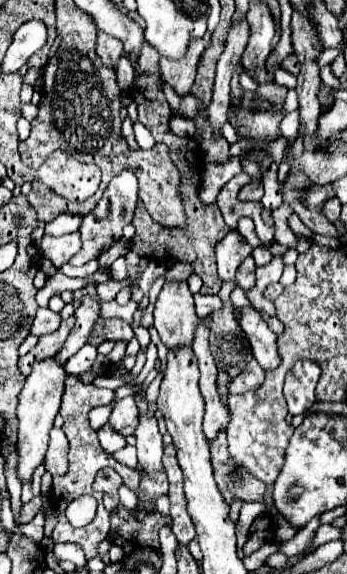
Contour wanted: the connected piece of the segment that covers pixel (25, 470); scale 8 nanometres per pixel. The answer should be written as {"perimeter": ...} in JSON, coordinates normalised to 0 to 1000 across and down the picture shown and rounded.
{"perimeter":[[[150,622],[104,632],[92,650],[75,657],[69,678],[58,681],[52,709],[46,709],[46,726],[52,726],[52,810],[46,824],[58,841],[92,838],[92,824],[110,810],[127,807],[127,789],[138,779],[138,754],[156,744],[156,726],[167,723],[173,702],[179,702],[179,685],[184,685],[184,660],[190,646],[173,632],[161,632]]]}

